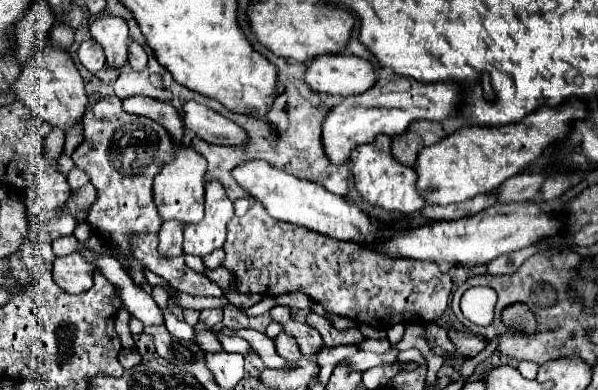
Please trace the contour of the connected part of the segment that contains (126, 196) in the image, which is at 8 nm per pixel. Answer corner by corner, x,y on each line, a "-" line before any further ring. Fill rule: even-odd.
116,95
98,101
98,103
86,113
86,117
84,117
84,141
82,141
82,143
78,145
78,149
72,153
72,161
74,161
74,165
76,165
78,169
82,169
82,171
90,177
90,183
96,187
96,201
94,201
94,203
90,205
90,209
88,209
88,225
92,227
92,231
94,231
98,237
102,237
102,239
108,241
108,243
114,243
114,245
118,247
118,253
124,253
124,255
126,255
126,261
128,261
128,273
130,273
130,277
132,277
132,281
134,281
136,285
144,285
144,283
148,283
148,281
146,281
146,275
144,275
144,273
146,273
146,267
144,267
136,257
132,257
130,239
132,239
134,235
156,235
156,233
158,233
162,221
160,221
158,215
156,215
156,207
152,207
152,179
154,179
154,177
160,173
160,169
162,169
166,163
170,163
174,157
176,157
176,147
172,147
172,139
170,139
168,131
166,131
164,127
160,127
158,123
154,123
152,119
146,119
146,117
140,117
140,115
130,115
130,113
126,113
126,111
122,109
122,99
116,97

